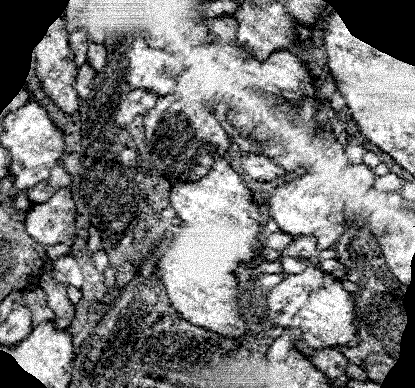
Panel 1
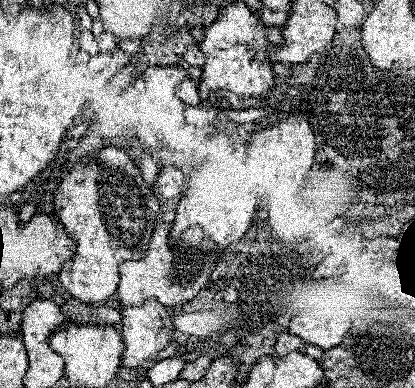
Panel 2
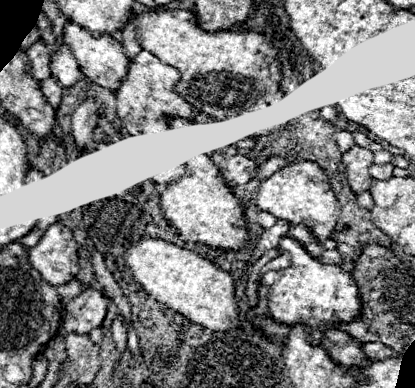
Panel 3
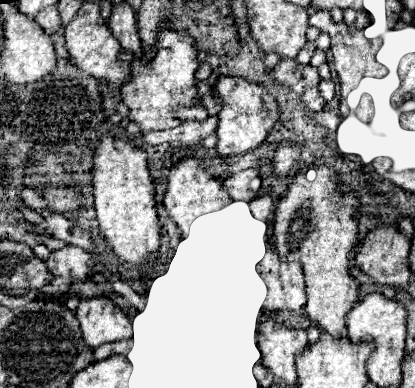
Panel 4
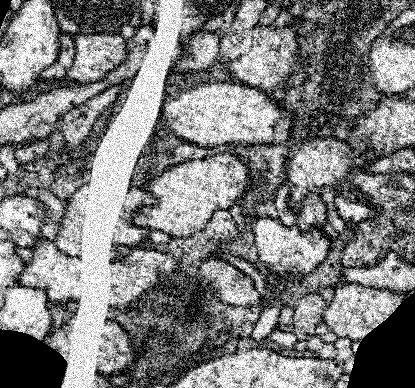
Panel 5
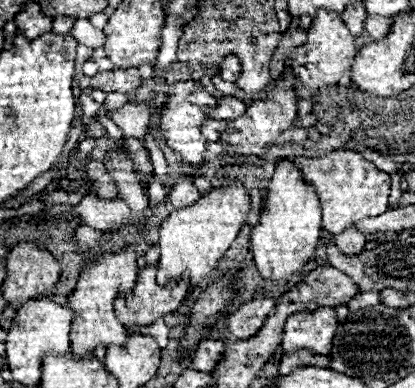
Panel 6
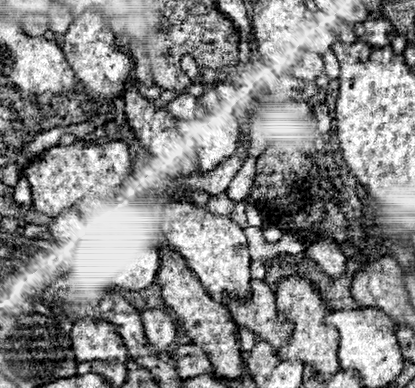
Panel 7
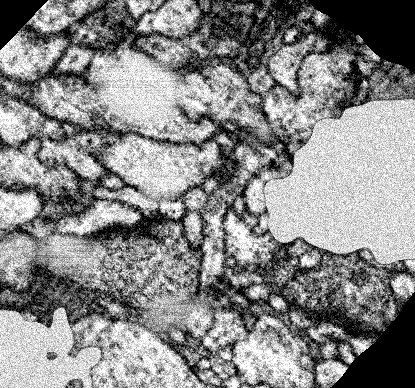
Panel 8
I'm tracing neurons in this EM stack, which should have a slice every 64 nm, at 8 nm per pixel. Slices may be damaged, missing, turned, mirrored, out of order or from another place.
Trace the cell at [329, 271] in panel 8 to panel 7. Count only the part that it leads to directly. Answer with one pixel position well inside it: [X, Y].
[181, 17]

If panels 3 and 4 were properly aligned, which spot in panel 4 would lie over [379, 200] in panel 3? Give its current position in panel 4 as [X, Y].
[277, 43]

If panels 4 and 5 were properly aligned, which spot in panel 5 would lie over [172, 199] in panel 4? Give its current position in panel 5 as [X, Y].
[228, 163]

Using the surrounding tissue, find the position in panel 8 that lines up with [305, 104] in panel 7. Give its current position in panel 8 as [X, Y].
[204, 335]

